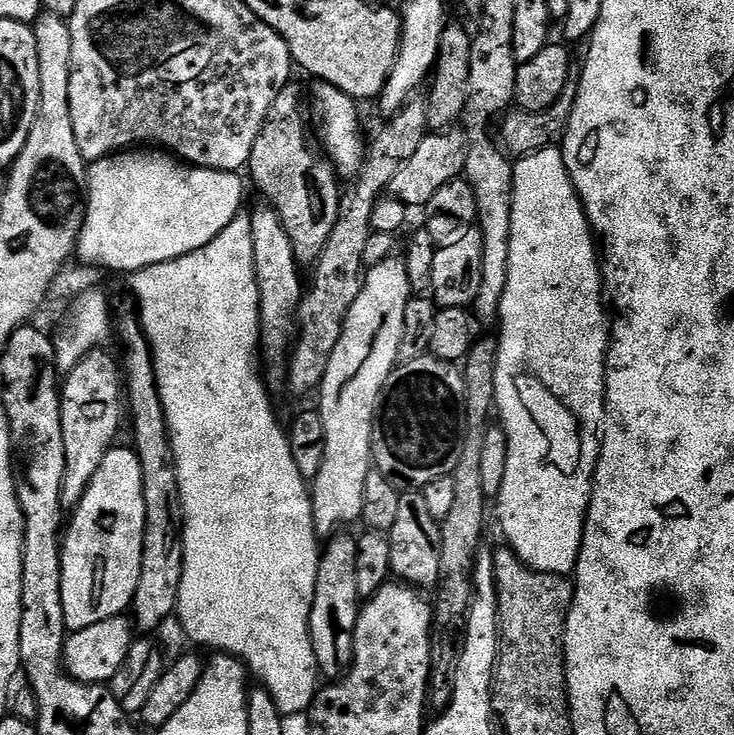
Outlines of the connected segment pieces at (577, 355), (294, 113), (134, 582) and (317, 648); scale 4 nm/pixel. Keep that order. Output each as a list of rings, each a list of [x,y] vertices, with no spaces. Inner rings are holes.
[[[559,147],[543,148],[529,156],[519,157],[512,169],[514,174],[514,202],[510,222],[510,266],[506,278],[506,290],[502,294],[502,306],[498,317],[498,343],[496,346],[496,399],[495,411],[500,412],[499,427],[504,429],[508,439],[506,458],[506,478],[502,478],[500,503],[500,528],[504,531],[507,547],[527,568],[535,572],[545,572],[555,576],[571,577],[576,570],[580,548],[584,545],[584,520],[588,516],[588,503],[592,497],[592,479],[596,473],[596,463],[600,457],[600,441],[604,422],[604,375],[610,339],[610,324],[604,321],[606,301],[602,295],[602,264],[598,259],[598,248],[594,243],[594,233],[588,226],[588,215],[580,205],[580,196],[572,184],[566,170],[564,153]]]
[[[289,82],[274,98],[270,110],[266,110],[266,118],[262,122],[262,130],[258,130],[258,138],[254,142],[254,150],[250,150],[250,158],[246,169],[252,175],[252,184],[265,196],[267,207],[278,214],[286,234],[290,234],[290,246],[294,246],[296,263],[301,266],[315,265],[316,260],[326,250],[326,242],[330,242],[330,230],[338,222],[340,209],[341,185],[336,185],[338,173],[332,167],[332,161],[325,158],[319,151],[312,149],[308,141],[308,120],[306,100],[300,97],[300,88],[296,82]]]
[[[114,446],[102,458],[94,482],[82,494],[82,502],[71,513],[62,536],[62,610],[68,632],[77,632],[94,622],[127,613],[132,606],[134,590],[138,590],[138,574],[142,570],[142,542],[146,526],[146,498],[142,498],[142,466],[131,447]]]
[[[337,534],[323,545],[318,566],[318,578],[314,586],[314,602],[310,610],[310,642],[314,646],[314,658],[325,681],[335,682],[350,670],[354,658],[354,630],[362,607],[362,597],[358,594],[358,546],[357,537]]]

